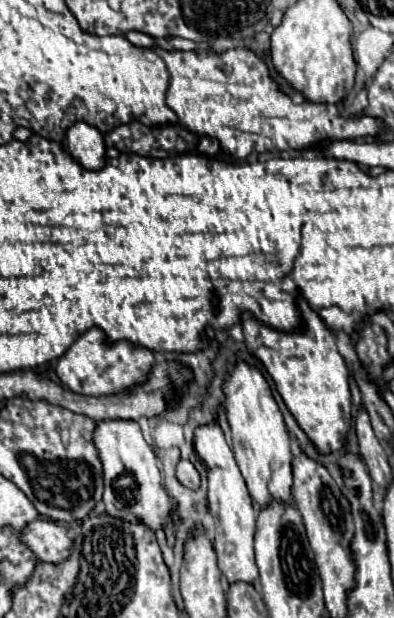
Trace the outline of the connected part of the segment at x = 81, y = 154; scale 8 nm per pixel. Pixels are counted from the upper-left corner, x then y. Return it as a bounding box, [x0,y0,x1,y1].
[64,123,104,169]

